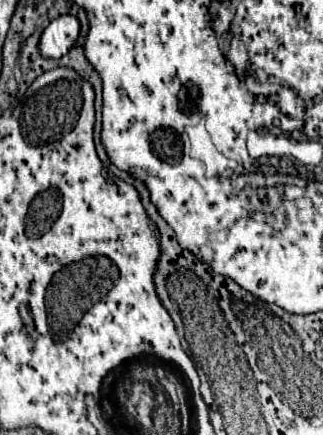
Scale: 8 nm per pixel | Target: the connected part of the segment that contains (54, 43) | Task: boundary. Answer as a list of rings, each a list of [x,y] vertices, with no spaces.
[[[62,15],[50,21],[50,25],[42,31],[38,43],[40,55],[46,59],[60,59],[76,43],[78,33],[80,33],[80,23],[72,15]]]

